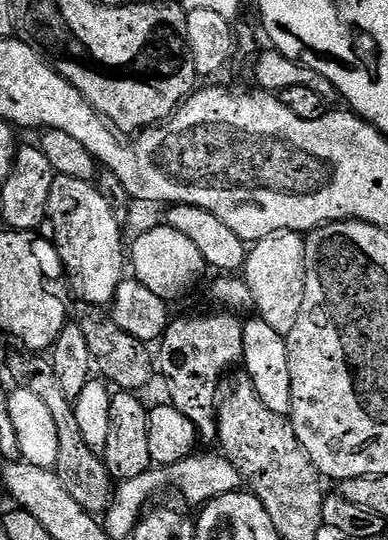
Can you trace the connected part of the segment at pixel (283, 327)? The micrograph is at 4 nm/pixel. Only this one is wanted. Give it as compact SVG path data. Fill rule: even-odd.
M280 231L276 235L268 235L268 239L253 242L246 254L244 280L248 291L252 291L257 316L284 338L290 334L292 327L296 327L296 315L300 315L300 307L304 303L305 246L303 234Z

